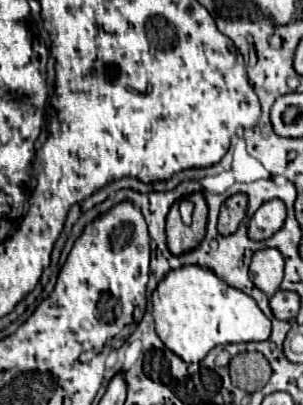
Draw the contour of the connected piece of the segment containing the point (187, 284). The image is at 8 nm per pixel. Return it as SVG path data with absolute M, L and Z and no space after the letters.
M197 265L169 271L153 291L151 301L159 339L187 363L199 363L217 345L265 341L271 335L269 319L249 295L229 287L213 271Z

